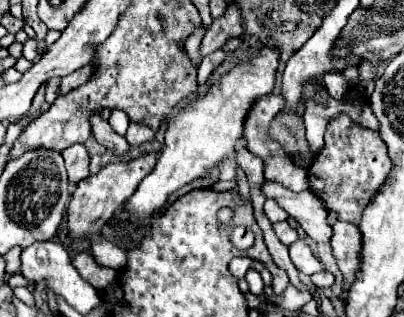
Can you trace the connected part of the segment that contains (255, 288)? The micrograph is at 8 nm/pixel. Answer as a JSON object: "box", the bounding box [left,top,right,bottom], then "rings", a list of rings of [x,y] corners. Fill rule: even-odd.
{"box":[246,269,264,295],"rings":[[[248,269],[246,281],[250,285],[250,293],[254,293],[254,295],[262,295],[264,293],[264,281],[262,281],[262,277],[260,277],[260,273],[256,269]]]}

